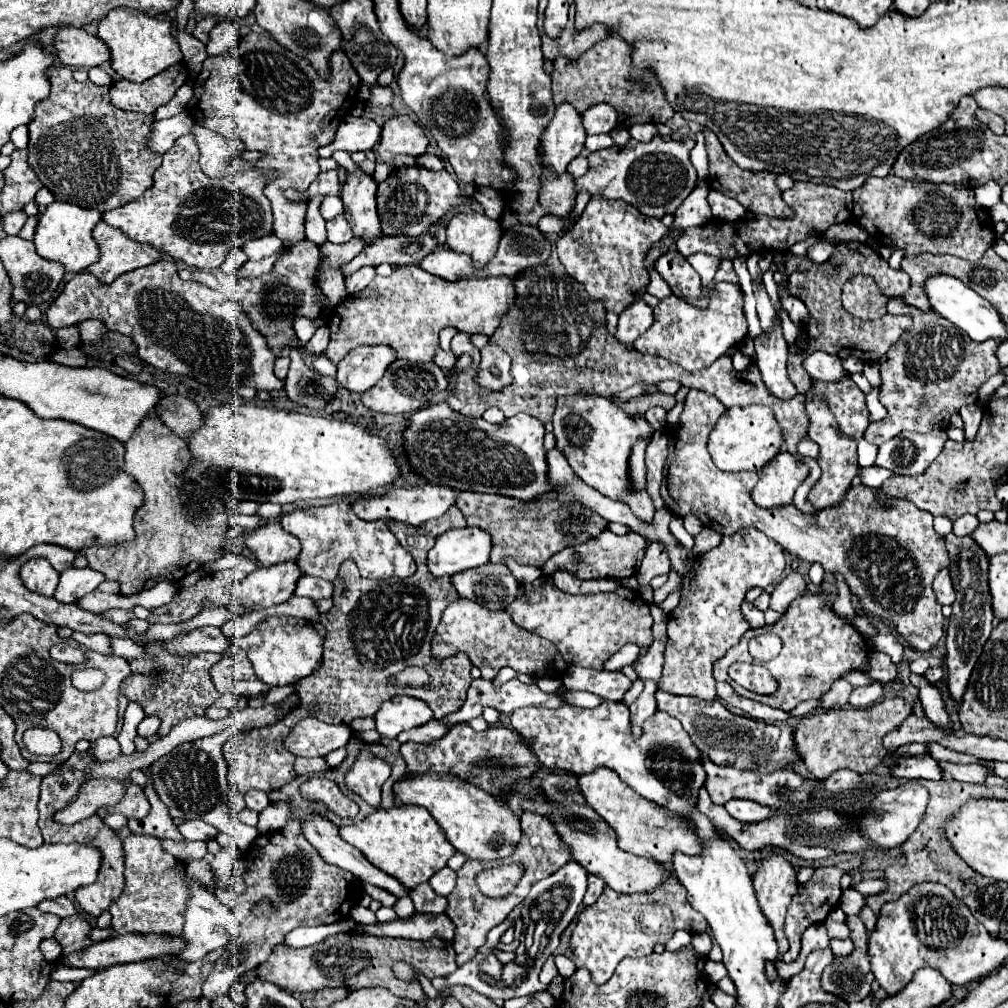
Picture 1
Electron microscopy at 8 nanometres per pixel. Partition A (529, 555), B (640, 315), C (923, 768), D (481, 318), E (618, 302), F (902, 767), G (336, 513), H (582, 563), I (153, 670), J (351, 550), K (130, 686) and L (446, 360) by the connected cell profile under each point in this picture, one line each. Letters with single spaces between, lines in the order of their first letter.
A
B
C F
D
E
G J
H
I K
L

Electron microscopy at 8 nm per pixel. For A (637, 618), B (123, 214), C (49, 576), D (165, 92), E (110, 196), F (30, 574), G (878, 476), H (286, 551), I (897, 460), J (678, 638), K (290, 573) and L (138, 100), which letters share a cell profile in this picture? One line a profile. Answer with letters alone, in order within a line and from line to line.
A
B
C F
D L
E
G
H
I
J
K

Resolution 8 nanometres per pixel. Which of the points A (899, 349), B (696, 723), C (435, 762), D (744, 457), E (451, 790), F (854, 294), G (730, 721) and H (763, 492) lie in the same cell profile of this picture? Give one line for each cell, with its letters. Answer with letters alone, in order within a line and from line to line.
A
B G
C
D
E
F
H

